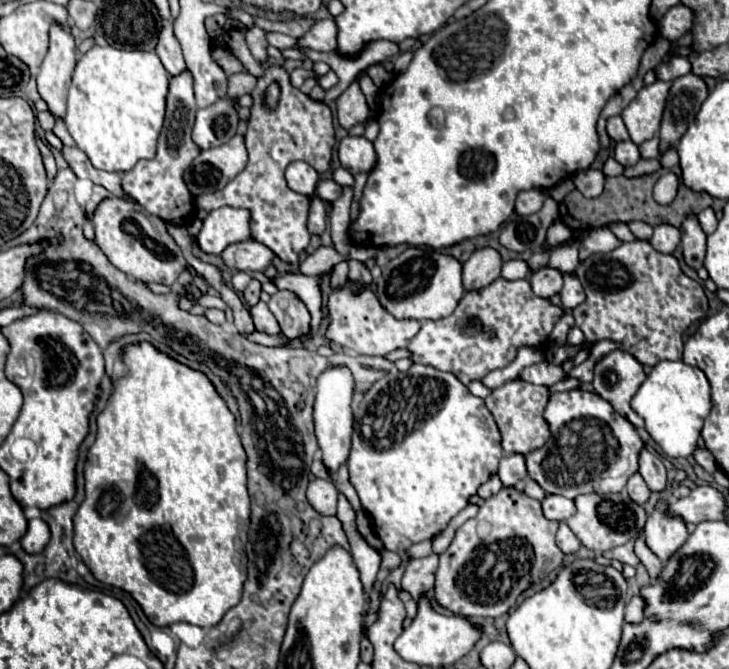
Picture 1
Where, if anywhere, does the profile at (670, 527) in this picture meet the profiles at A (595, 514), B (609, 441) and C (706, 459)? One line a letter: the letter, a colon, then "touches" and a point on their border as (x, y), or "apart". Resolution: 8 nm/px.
A: touches (645, 523)
B: apart
C: apart

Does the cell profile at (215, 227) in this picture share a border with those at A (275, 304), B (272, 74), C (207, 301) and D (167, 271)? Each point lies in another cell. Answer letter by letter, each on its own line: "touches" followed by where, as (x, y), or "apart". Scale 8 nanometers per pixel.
A: apart
B: touches (237, 207)
C: apart
D: apart

